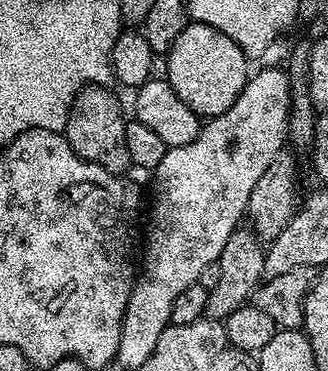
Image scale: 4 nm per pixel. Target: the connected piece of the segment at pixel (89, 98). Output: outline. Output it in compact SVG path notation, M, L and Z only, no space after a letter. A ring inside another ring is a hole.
M88 86L77 97L67 116L65 137L67 143L87 162L104 166L109 172L123 176L132 169L129 147L125 145L125 128L128 119L123 118L119 102L110 94L107 86Z

